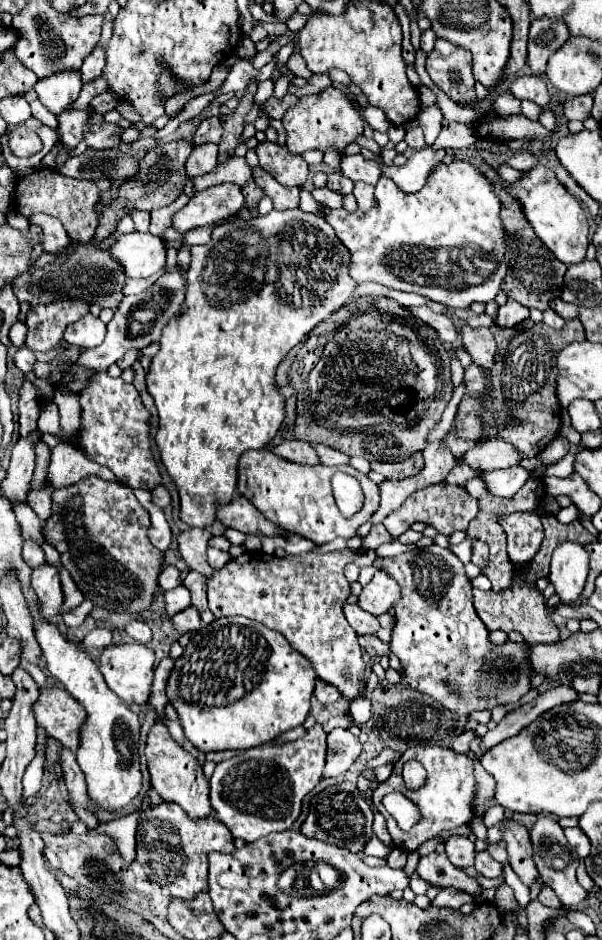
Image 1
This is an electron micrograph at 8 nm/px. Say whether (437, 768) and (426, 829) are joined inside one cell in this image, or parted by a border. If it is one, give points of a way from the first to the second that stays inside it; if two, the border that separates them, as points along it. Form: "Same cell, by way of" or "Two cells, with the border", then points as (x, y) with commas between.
Same cell, by way of (441, 799)

